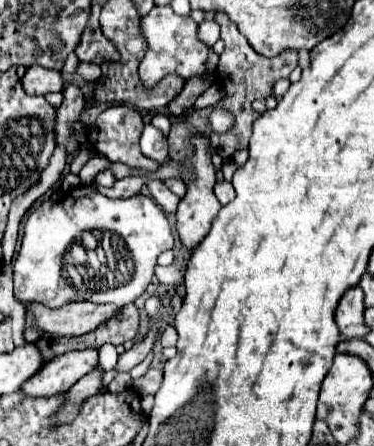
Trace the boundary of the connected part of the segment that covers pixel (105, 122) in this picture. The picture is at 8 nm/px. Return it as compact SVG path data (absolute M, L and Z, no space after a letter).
M114 105L114 107L108 107L104 113L98 115L96 123L90 127L90 143L94 145L94 149L102 155L106 155L110 161L120 161L120 163L126 163L130 167L138 167L138 169L144 169L144 171L158 171L160 169L160 163L148 159L146 155L142 155L140 151L140 133L142 133L142 115L132 109L132 107L126 107L126 105Z

